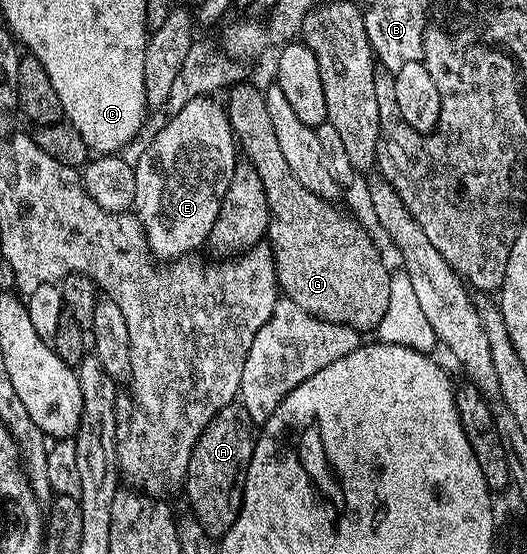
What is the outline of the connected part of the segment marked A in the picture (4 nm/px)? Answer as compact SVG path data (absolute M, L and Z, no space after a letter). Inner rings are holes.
M239 402L225 406L210 420L190 456L185 481L193 517L198 516L199 512L231 512L231 504L235 504L235 496L238 495L231 484L239 479L239 468L252 461L247 452L253 452L256 439L250 416Z

